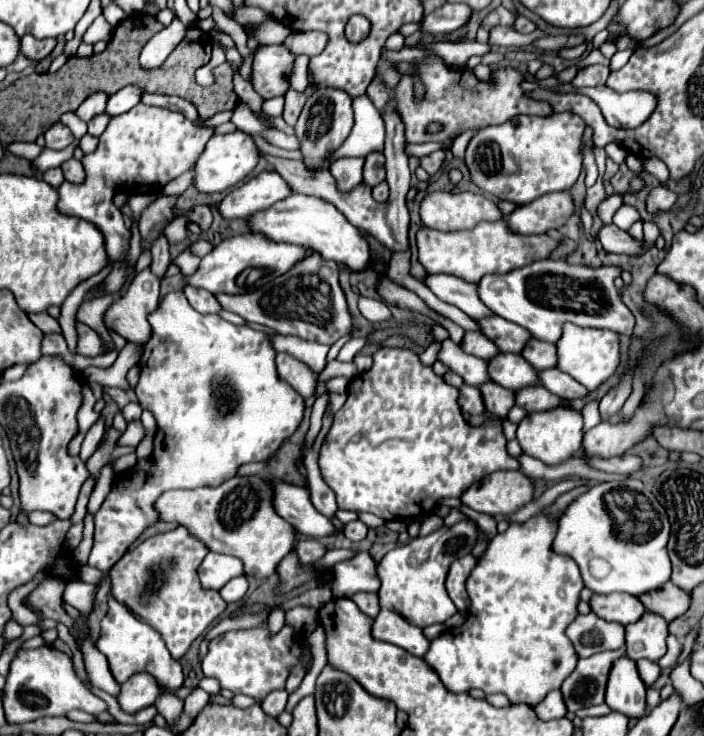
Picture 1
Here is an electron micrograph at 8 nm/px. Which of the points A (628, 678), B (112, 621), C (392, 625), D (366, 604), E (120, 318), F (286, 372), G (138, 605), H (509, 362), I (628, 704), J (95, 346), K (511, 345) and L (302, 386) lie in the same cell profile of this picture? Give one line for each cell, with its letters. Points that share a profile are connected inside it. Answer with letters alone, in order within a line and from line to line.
A I
B
C
D
E
F L
G
H
J
K

